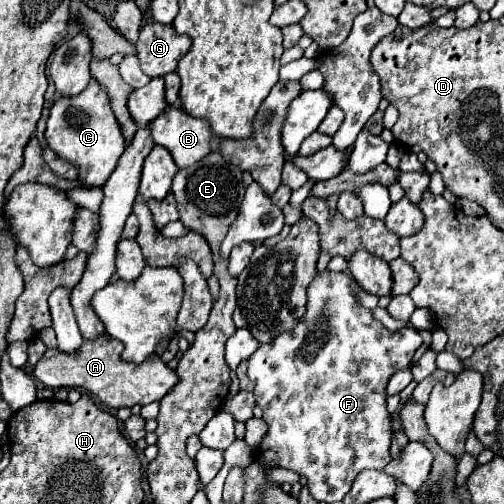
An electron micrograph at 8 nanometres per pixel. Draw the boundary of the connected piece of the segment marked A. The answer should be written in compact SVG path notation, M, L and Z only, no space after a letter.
M109 336L101 338L101 342L83 342L77 354L65 354L57 348L49 348L45 356L33 366L33 376L47 388L83 388L91 392L101 404L111 408L131 408L135 404L145 406L159 402L179 382L175 370L171 370L157 354L141 364L121 360L121 346Z

